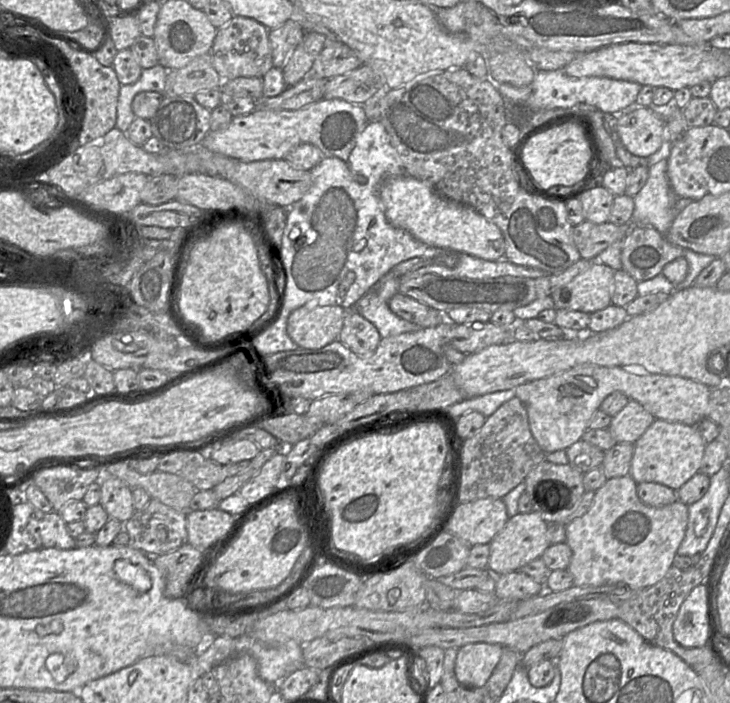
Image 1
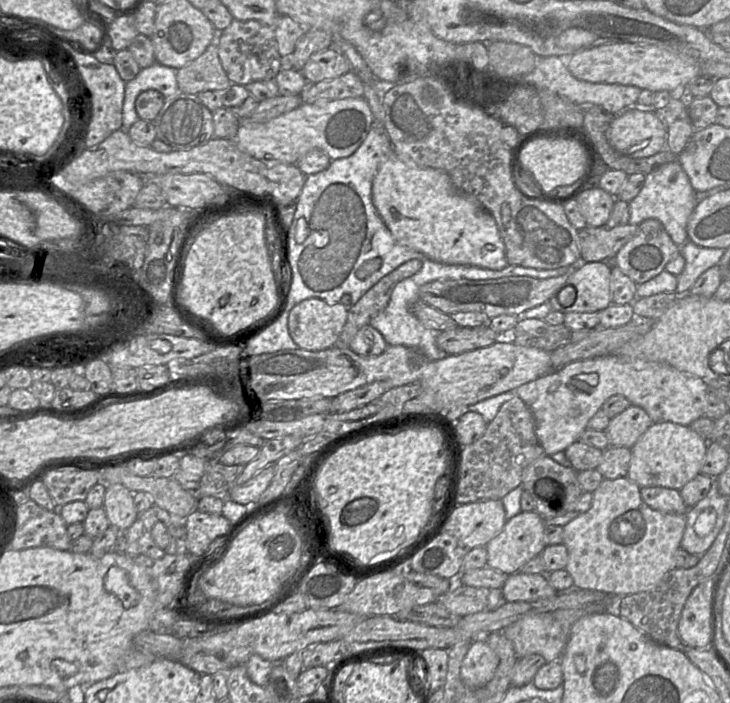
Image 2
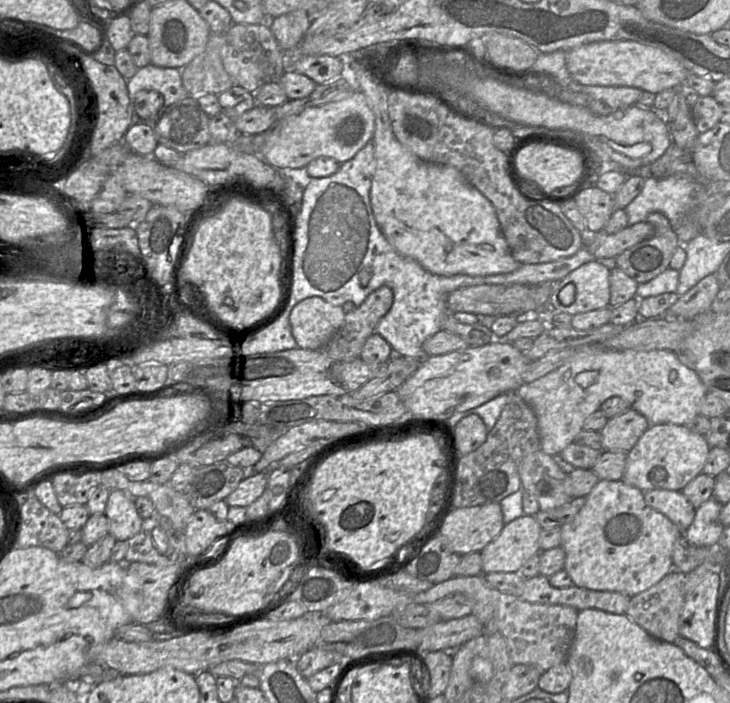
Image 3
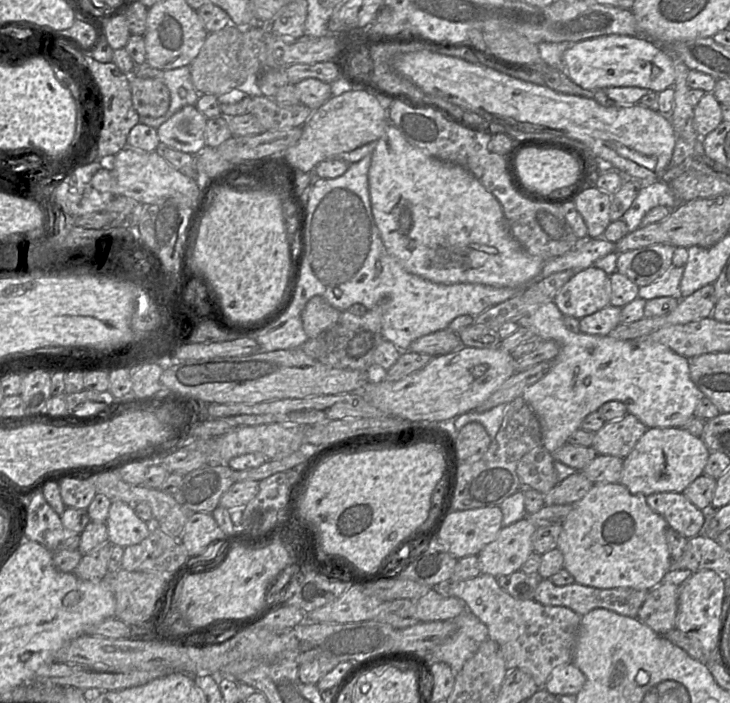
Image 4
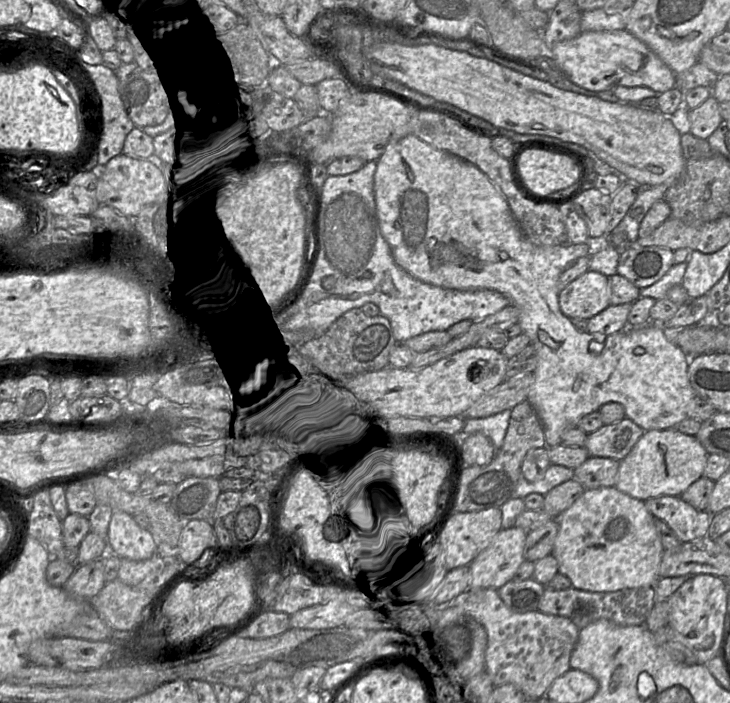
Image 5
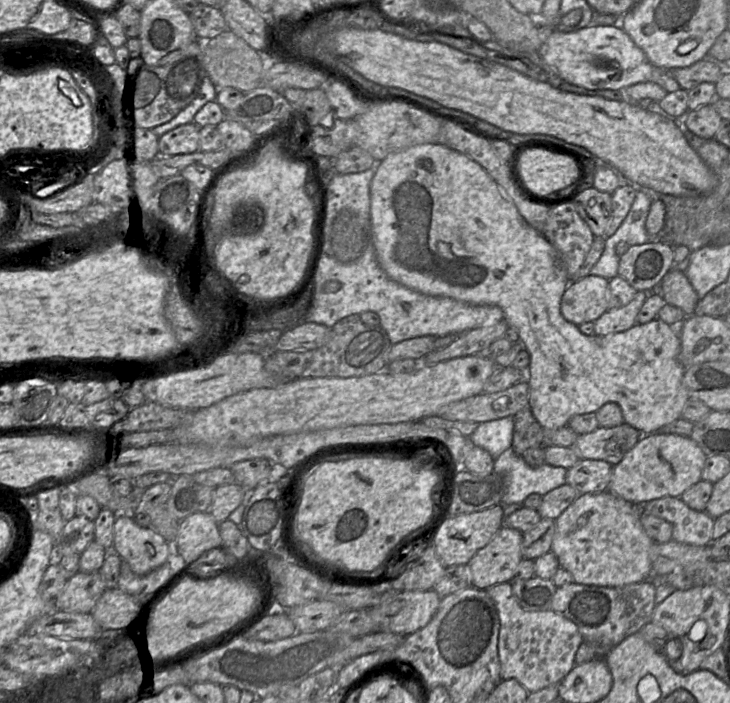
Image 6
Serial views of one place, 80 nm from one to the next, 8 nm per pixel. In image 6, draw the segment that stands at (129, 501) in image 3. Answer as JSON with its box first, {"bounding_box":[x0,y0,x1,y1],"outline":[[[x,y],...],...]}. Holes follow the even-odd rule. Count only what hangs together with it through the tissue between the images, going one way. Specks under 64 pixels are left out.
{"bounding_box":[113,513,172,575],"outline":[[[131,513],[117,515],[113,550],[138,575],[146,575],[172,558],[172,546],[152,527],[139,526]]]}

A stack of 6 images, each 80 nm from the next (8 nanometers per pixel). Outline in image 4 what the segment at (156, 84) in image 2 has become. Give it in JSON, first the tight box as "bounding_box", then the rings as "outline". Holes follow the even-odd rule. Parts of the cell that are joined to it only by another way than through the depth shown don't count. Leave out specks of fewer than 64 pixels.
{"bounding_box":[130,65,201,129],"outline":[[[148,65],[136,66],[130,76],[160,79],[169,89],[170,105],[163,116],[140,117],[139,123],[155,129],[158,129],[184,106],[195,105],[201,95],[192,83],[189,66],[171,70],[160,70]]]}

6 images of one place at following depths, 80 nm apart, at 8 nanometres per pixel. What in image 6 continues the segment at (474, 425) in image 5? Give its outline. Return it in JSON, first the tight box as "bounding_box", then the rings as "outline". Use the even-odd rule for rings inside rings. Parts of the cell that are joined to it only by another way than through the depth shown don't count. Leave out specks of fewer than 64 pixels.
{"bounding_box":[469,416,513,460],"outline":[[[508,416],[479,423],[469,438],[475,446],[485,449],[495,460],[511,447],[513,429],[513,416]]]}

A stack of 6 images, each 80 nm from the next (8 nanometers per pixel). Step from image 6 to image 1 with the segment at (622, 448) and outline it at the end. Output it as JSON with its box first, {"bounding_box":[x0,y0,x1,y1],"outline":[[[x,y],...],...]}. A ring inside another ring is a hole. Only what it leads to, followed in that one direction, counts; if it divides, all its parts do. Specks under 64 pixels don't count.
{"bounding_box":[607,400,655,444],"outline":[[[630,400],[617,415],[612,417],[607,429],[617,443],[635,444],[655,419],[640,403]]]}

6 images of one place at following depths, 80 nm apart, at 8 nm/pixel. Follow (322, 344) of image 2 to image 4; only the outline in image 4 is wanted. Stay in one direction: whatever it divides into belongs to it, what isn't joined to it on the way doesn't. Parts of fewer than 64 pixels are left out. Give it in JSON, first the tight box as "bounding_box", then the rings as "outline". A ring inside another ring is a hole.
{"bounding_box":[302,296,341,339],"outline":[[[321,296],[312,297],[302,311],[303,329],[308,339],[316,338],[334,326],[340,315],[341,312]]]}

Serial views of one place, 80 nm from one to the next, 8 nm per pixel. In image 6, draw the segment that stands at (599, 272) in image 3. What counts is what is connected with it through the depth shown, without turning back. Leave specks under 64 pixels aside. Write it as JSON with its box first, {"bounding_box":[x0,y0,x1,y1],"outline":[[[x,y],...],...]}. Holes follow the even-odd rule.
{"bounding_box":[561,275,609,327],"outline":[[[587,275],[571,281],[561,298],[562,316],[577,327],[594,322],[608,310],[609,280]]]}

